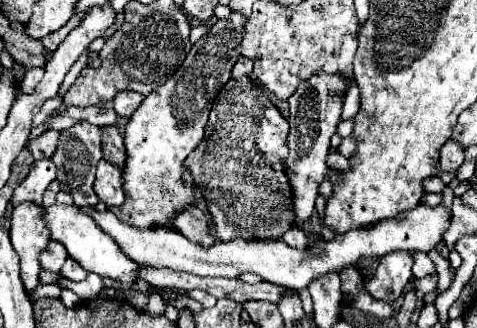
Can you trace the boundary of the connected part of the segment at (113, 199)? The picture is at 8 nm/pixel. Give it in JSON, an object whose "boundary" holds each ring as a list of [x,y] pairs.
{"boundary":[[[101,159],[97,165],[97,179],[95,179],[93,189],[99,201],[107,205],[107,209],[121,207],[125,201],[125,193],[121,187],[121,171],[105,159]]]}

